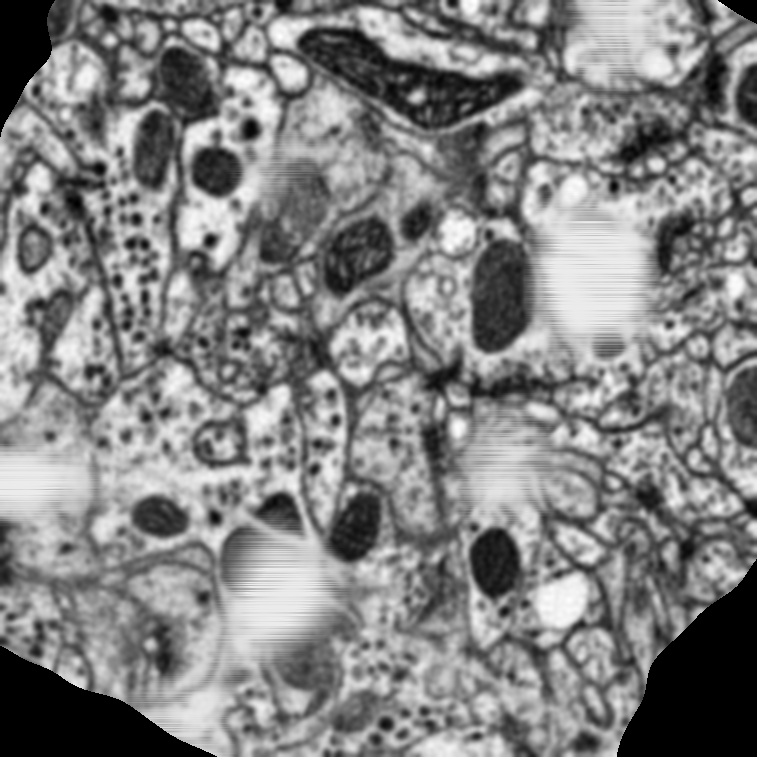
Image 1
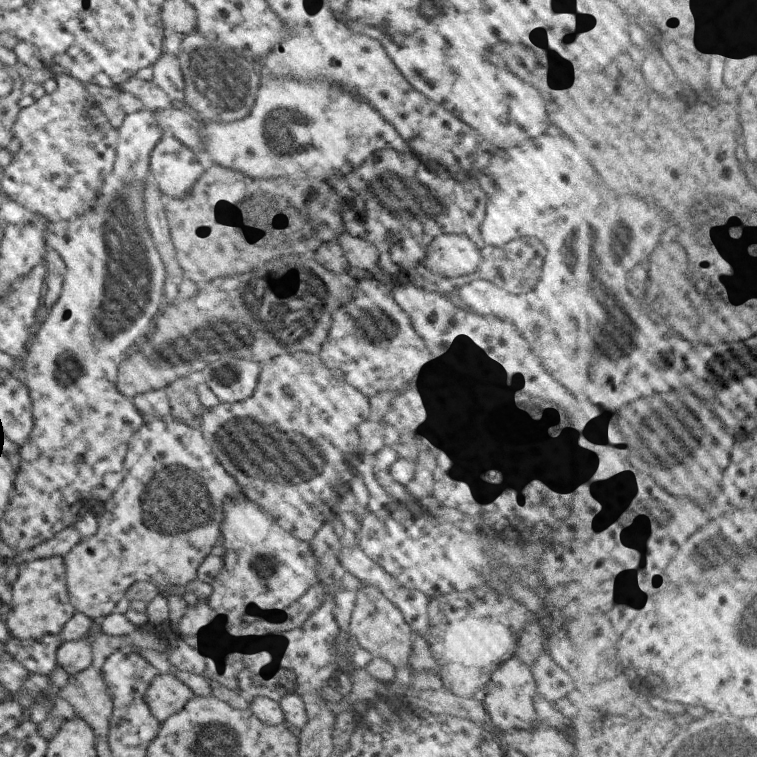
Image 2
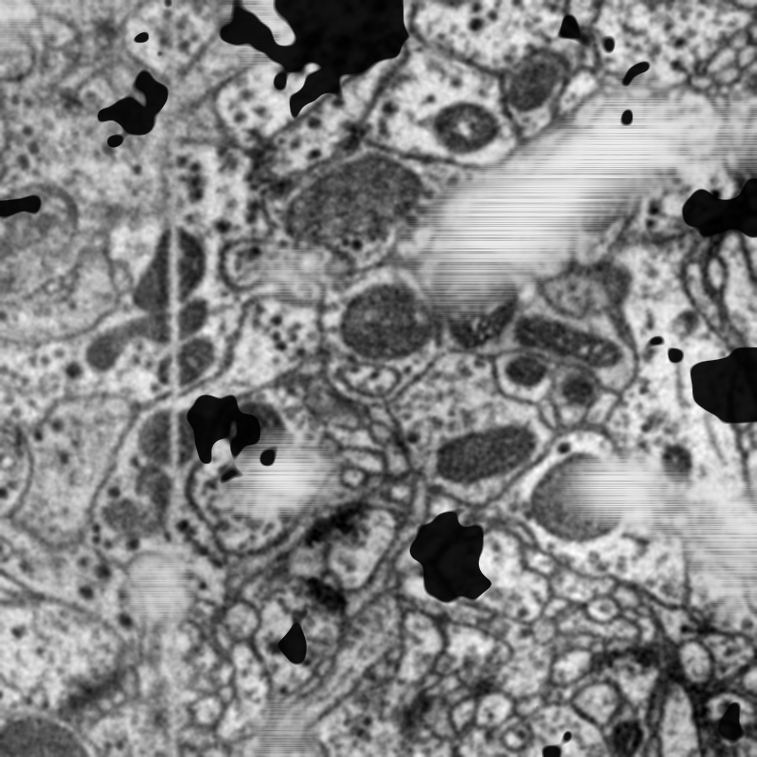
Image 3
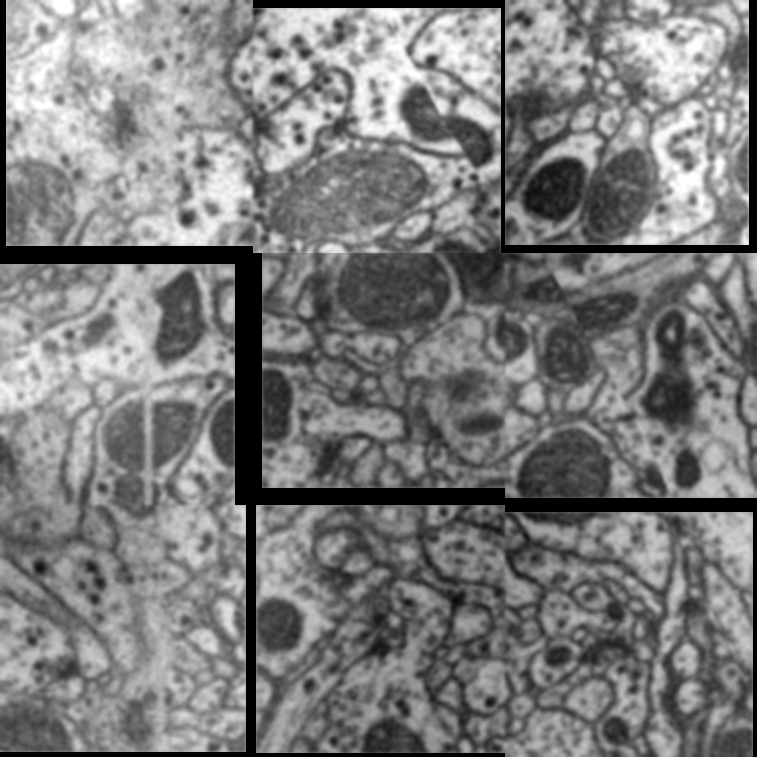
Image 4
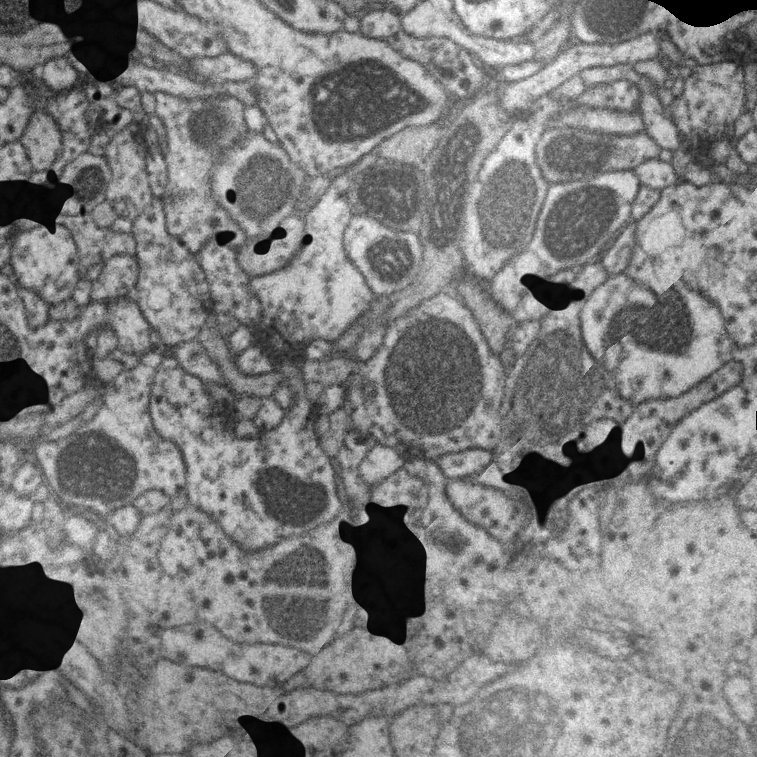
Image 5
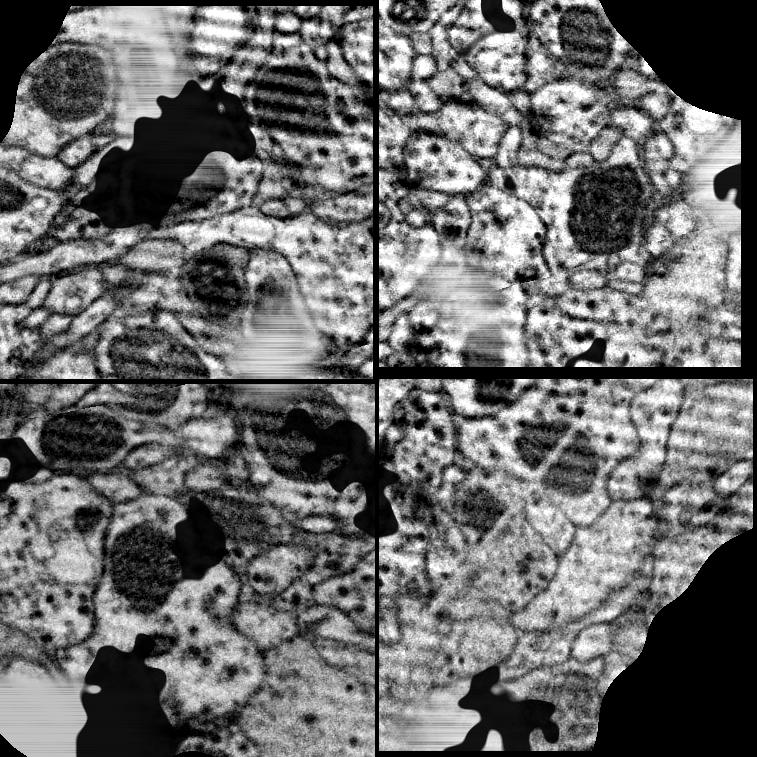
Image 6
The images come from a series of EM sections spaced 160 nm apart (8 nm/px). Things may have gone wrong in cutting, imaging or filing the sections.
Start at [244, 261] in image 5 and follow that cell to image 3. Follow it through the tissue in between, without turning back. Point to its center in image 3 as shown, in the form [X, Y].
[468, 439]

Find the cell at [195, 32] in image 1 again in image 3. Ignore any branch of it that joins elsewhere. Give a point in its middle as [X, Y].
[584, 84]

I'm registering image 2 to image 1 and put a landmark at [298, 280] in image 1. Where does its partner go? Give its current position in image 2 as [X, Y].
[343, 259]

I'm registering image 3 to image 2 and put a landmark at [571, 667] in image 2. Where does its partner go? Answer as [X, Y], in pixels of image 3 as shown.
[185, 667]

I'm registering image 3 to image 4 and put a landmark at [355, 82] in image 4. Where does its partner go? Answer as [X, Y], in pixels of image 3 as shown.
[368, 90]

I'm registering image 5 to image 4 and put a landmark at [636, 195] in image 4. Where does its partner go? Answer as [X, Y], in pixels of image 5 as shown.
[571, 141]

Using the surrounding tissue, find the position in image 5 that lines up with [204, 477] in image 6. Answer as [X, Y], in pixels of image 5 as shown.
[536, 332]

